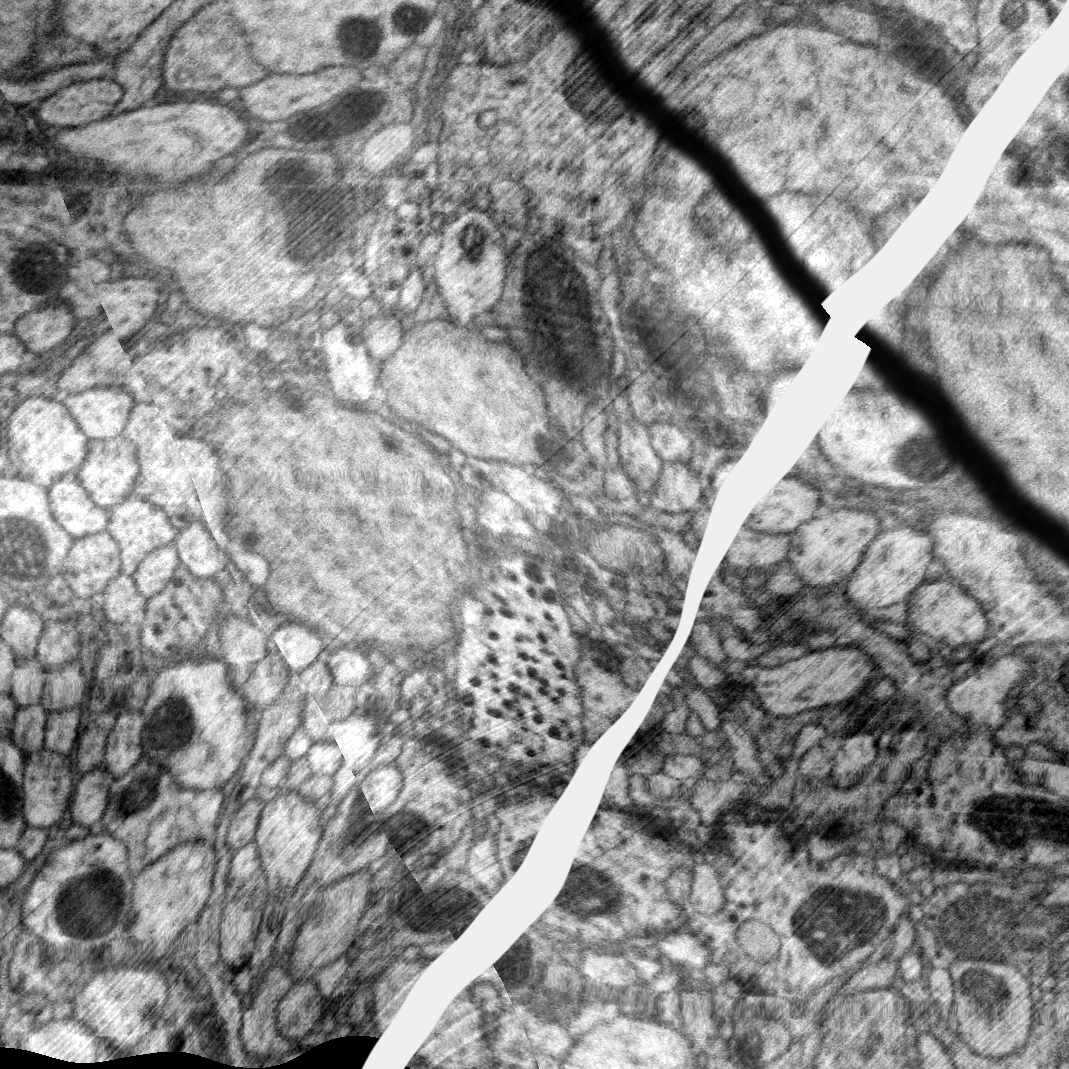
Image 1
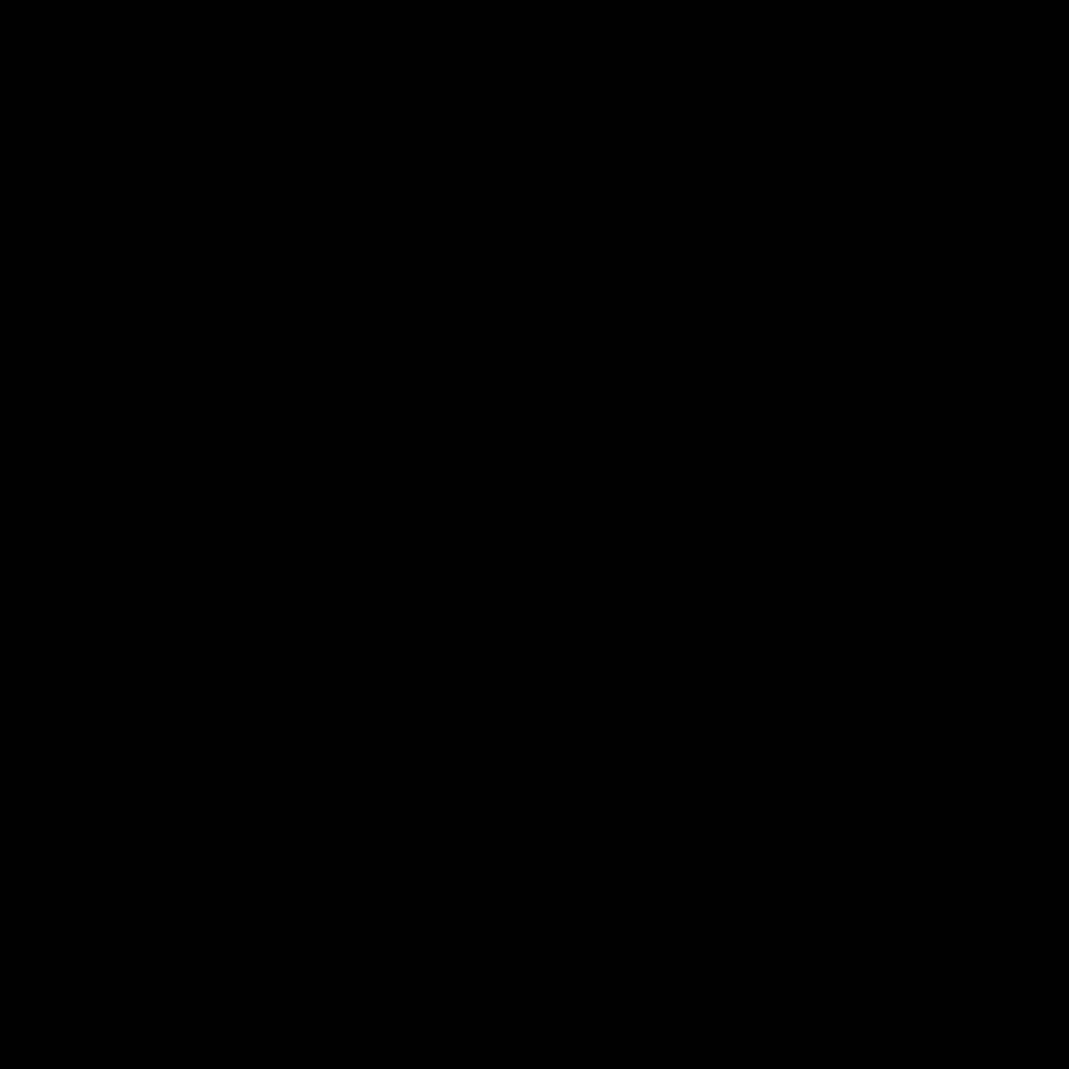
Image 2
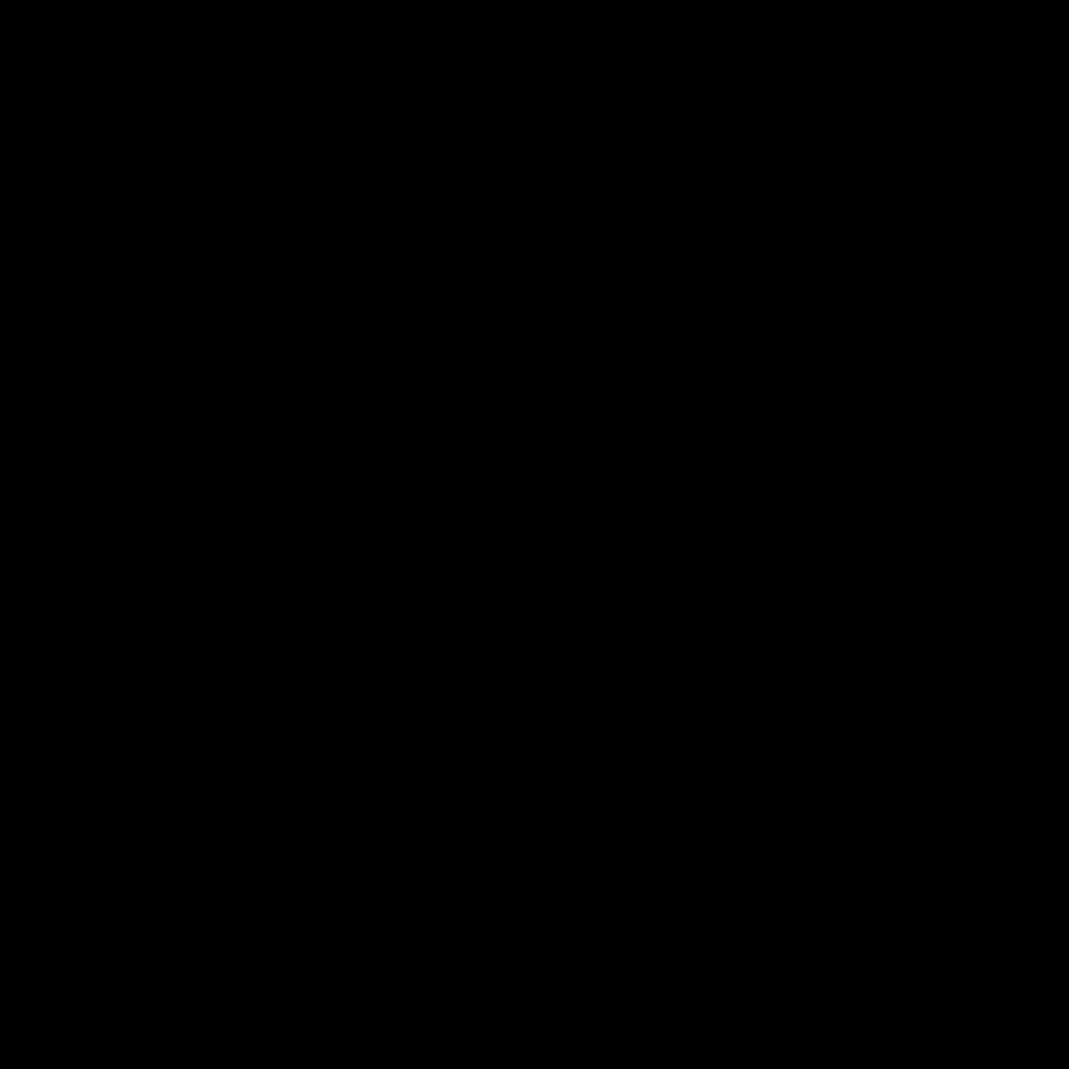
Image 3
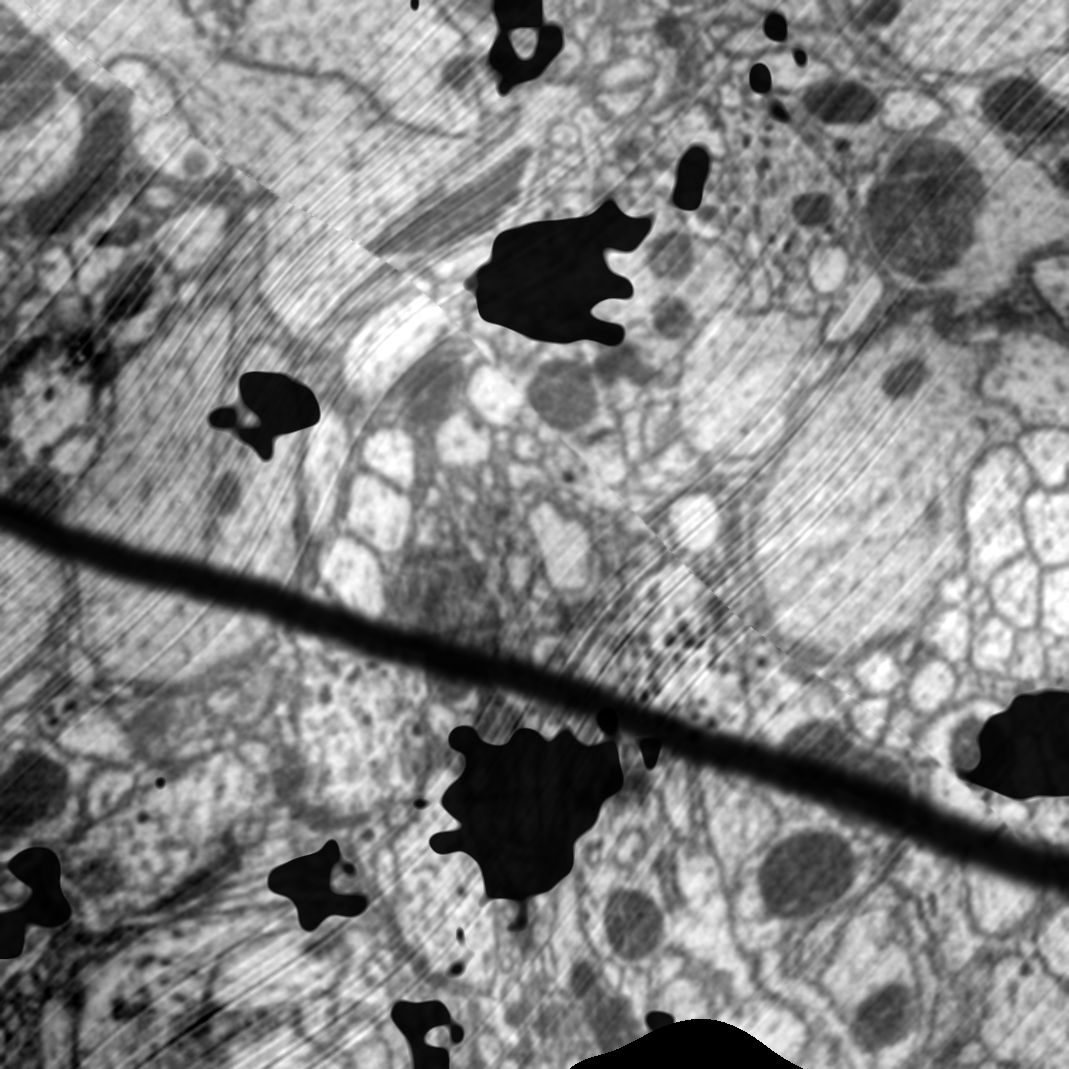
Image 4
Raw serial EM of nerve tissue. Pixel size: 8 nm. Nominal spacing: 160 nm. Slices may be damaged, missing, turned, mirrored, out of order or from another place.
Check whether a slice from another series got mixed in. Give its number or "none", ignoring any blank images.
none

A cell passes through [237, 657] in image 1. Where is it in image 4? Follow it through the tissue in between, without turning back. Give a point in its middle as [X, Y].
[931, 688]

